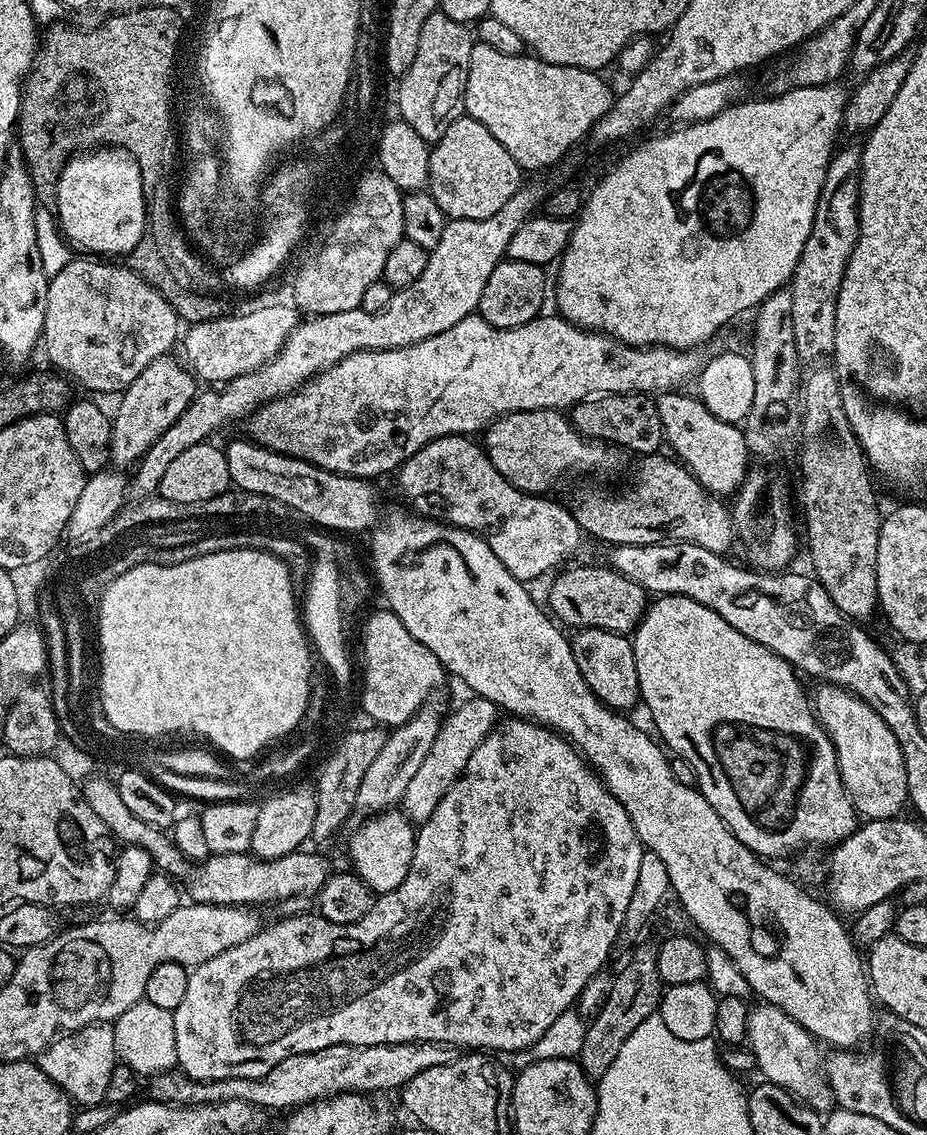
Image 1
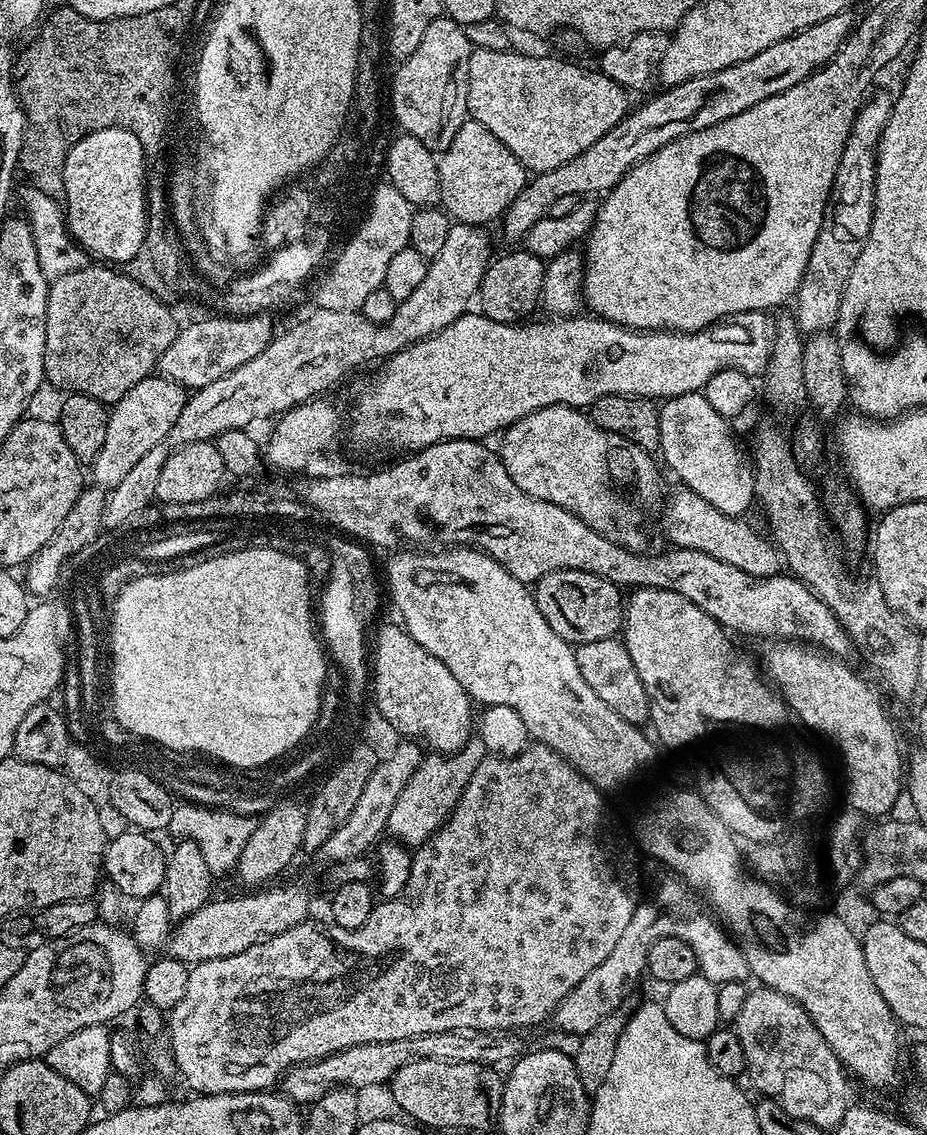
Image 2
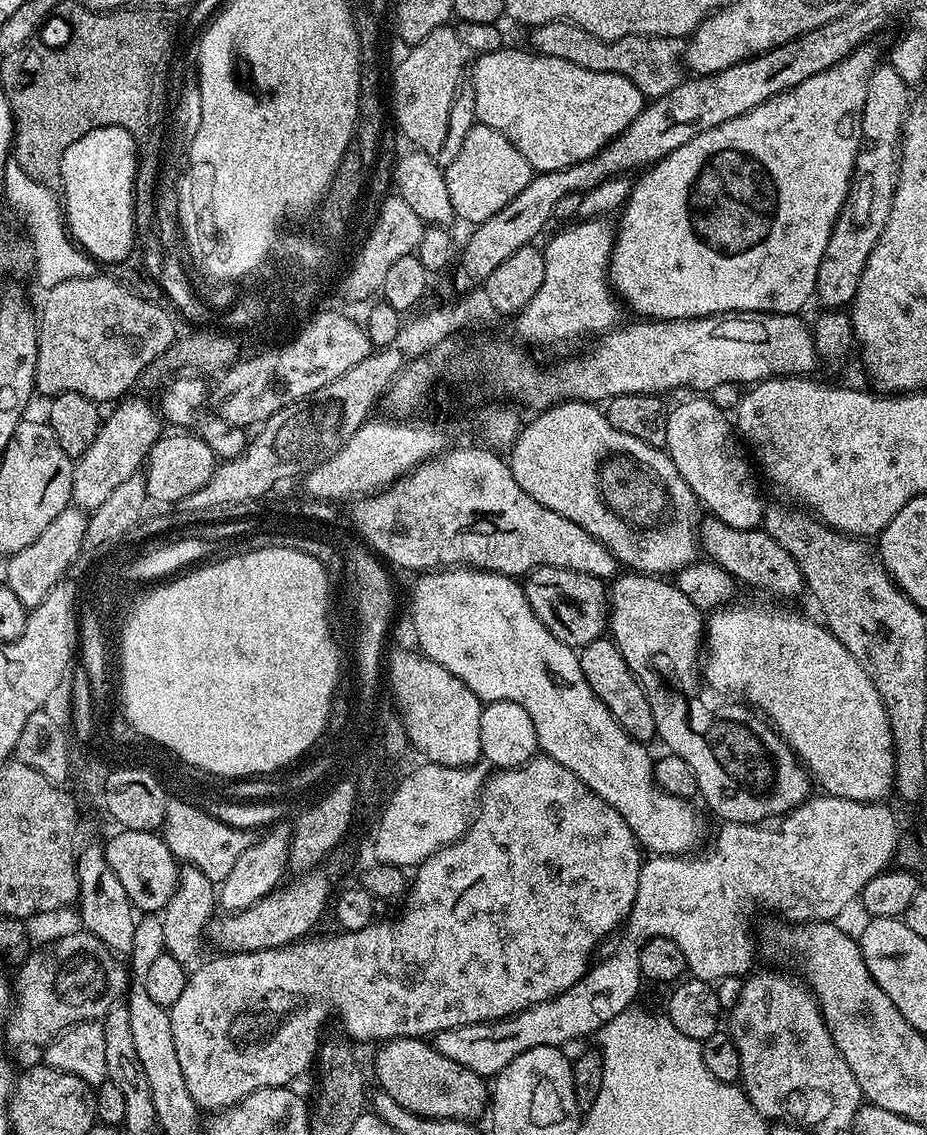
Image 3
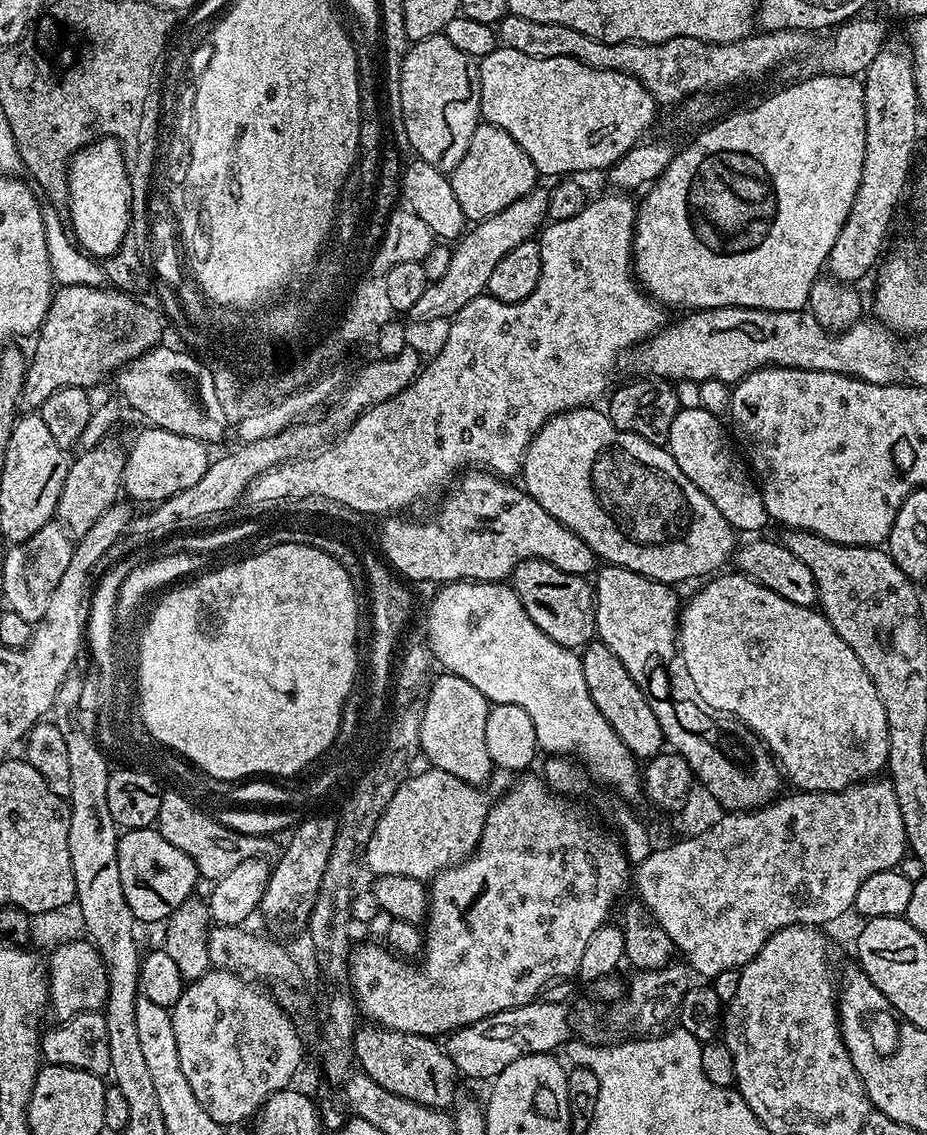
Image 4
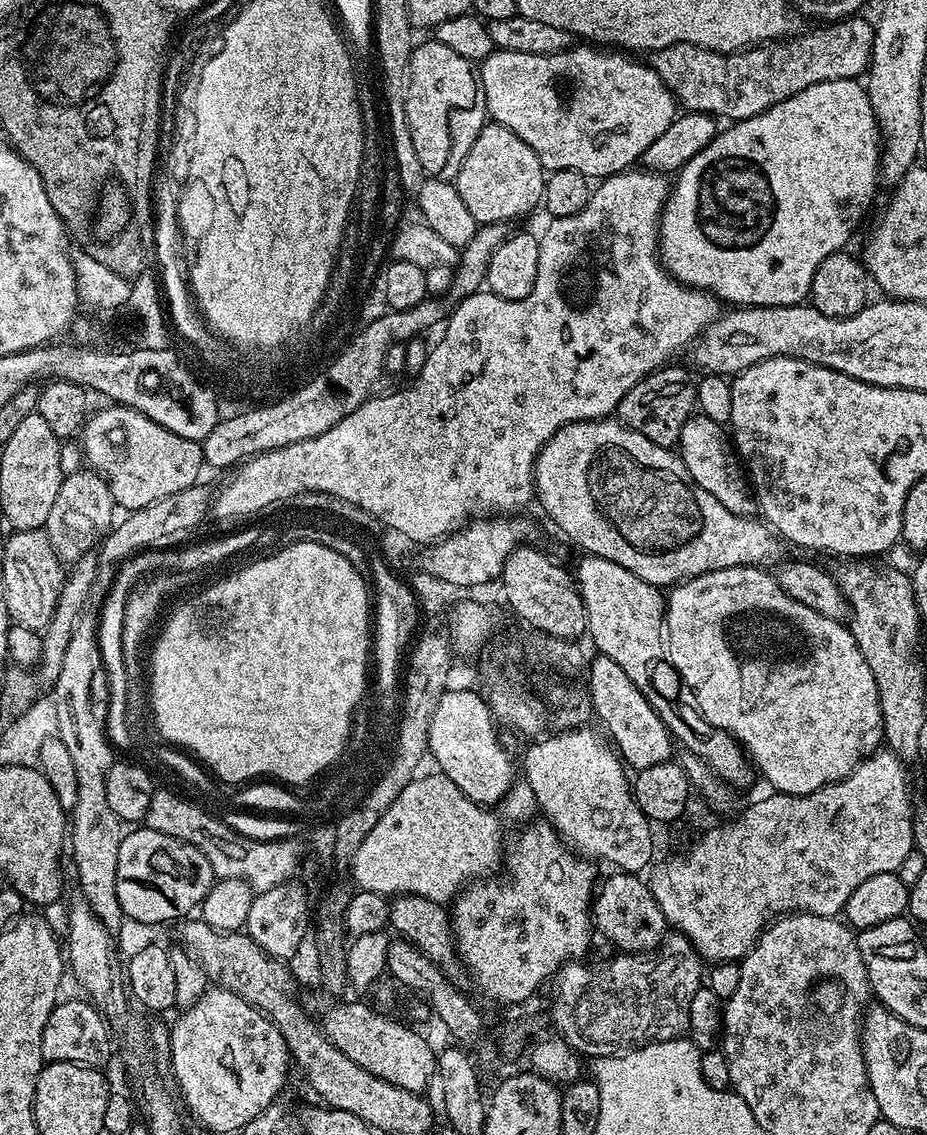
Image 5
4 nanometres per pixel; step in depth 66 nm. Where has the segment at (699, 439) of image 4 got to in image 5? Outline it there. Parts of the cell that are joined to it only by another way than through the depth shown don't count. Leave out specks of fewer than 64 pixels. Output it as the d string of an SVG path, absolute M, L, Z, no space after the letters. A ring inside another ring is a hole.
M699 414L693 415L682 428L678 452L690 476L694 478L698 486L702 486L708 494L717 498L726 510L739 516L753 517L757 513L756 499L752 495L745 469L723 425Z

